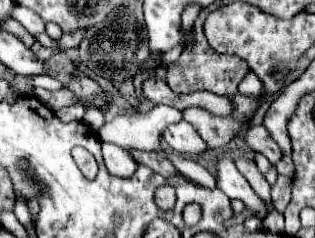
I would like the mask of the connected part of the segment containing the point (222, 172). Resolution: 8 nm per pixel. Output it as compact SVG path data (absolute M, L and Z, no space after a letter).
M227 157L219 159L217 163L217 181L219 181L219 189L229 197L229 199L241 199L245 203L247 209L251 209L257 217L265 219L267 215L267 205L265 201L251 189L251 185L247 183L247 179L237 171L235 163Z

